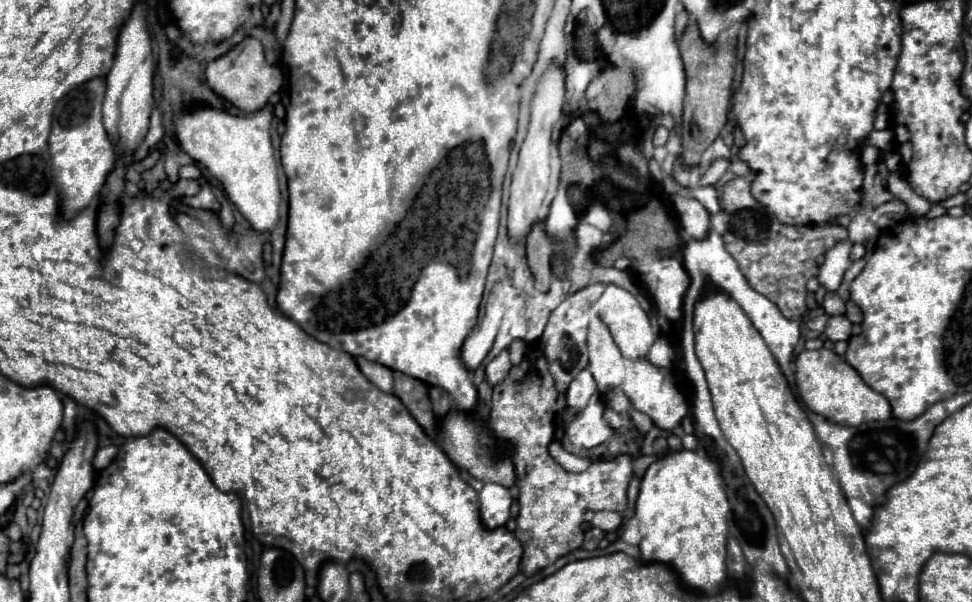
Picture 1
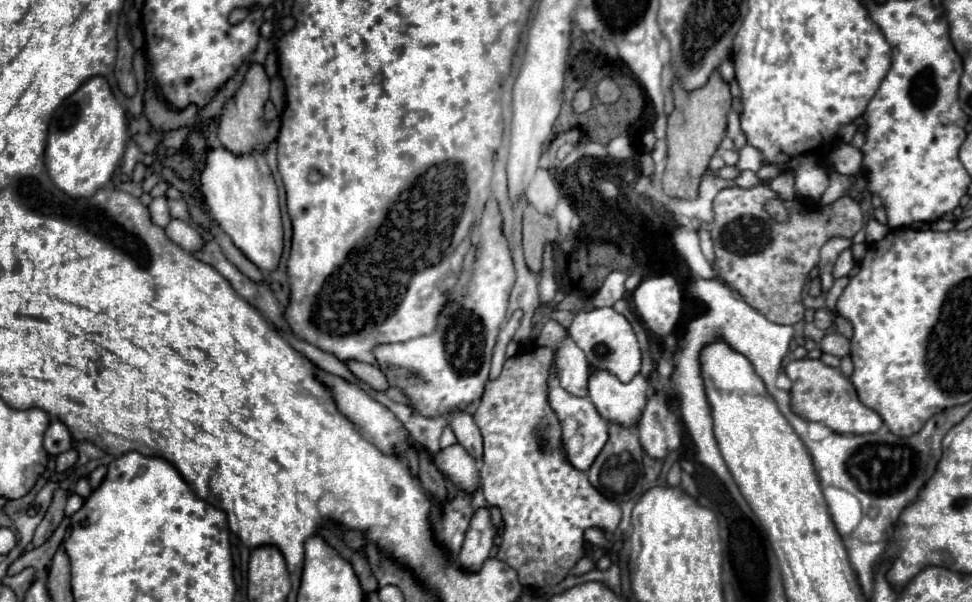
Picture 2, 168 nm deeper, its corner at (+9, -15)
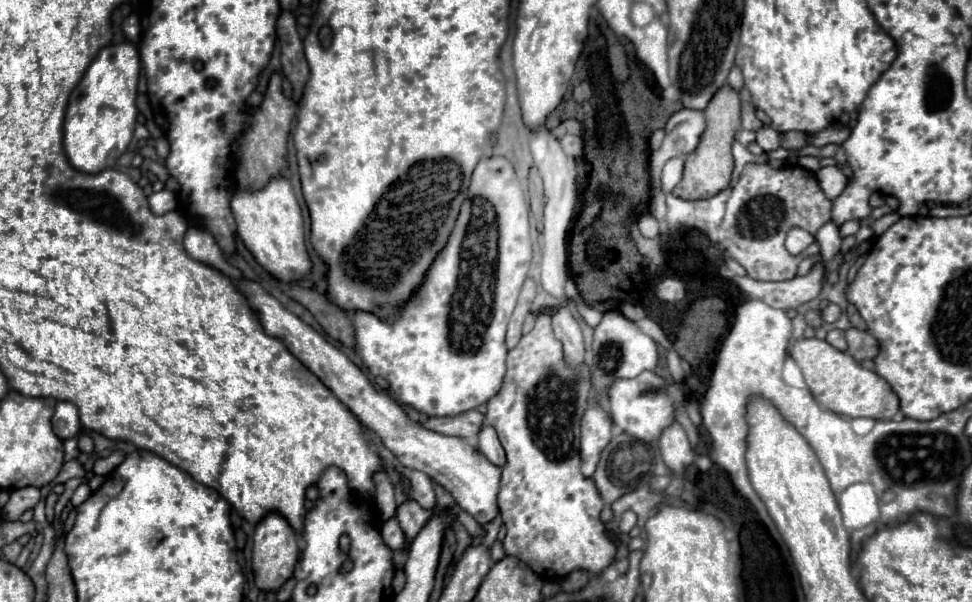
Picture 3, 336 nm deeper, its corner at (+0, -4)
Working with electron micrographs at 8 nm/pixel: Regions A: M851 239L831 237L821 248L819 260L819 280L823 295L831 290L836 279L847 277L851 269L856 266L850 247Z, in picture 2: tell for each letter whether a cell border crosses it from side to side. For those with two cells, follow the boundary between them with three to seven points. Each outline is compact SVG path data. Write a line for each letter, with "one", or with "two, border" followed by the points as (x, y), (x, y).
A: two, border (849, 249), (846, 248), (834, 262), (832, 274), (836, 278)

